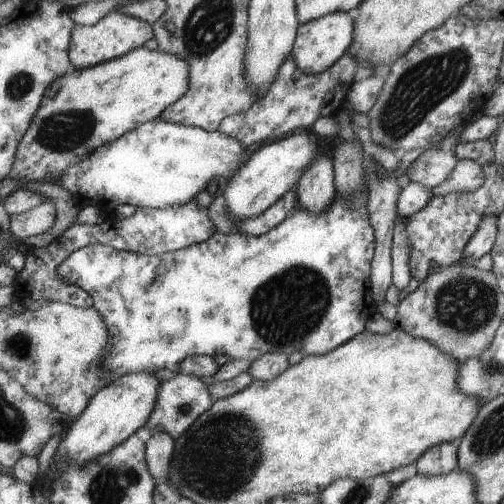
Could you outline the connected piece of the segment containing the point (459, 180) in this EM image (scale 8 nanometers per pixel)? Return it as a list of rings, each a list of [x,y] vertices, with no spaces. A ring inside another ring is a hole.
[[[459,159],[458,164],[442,184],[434,187],[433,196],[445,196],[449,193],[474,192],[484,184],[485,176],[482,167],[475,160]]]

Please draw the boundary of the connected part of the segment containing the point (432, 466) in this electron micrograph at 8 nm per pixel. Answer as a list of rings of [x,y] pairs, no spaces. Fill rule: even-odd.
[[[440,443],[428,449],[416,461],[417,474],[445,475],[457,468],[457,443]]]

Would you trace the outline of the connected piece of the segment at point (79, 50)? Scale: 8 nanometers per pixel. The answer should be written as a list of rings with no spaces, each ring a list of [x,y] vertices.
[[[112,11],[96,24],[75,24],[74,32],[71,34],[70,59],[76,69],[87,69],[123,57],[131,50],[142,47],[142,44],[148,42],[150,38],[155,38],[155,29],[151,23],[118,11]]]

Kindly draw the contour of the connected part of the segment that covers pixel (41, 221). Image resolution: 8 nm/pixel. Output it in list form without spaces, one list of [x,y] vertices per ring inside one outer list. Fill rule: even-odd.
[[[50,199],[44,200],[42,204],[26,210],[21,214],[10,215],[10,231],[14,240],[18,243],[30,236],[44,234],[52,228],[56,218],[56,210]]]

